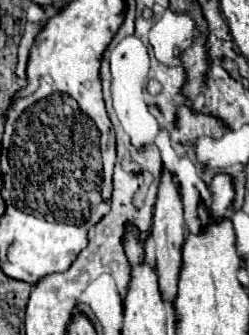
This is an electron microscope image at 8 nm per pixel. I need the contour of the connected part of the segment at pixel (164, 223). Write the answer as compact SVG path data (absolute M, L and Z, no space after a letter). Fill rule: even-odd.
M163 168L159 180L159 192L157 192L155 216L153 216L153 238L157 246L159 286L163 292L163 300L171 302L171 298L175 298L175 278L179 278L179 246L183 246L183 238L185 238L185 220L183 220L181 192L173 182L173 174L167 168Z

